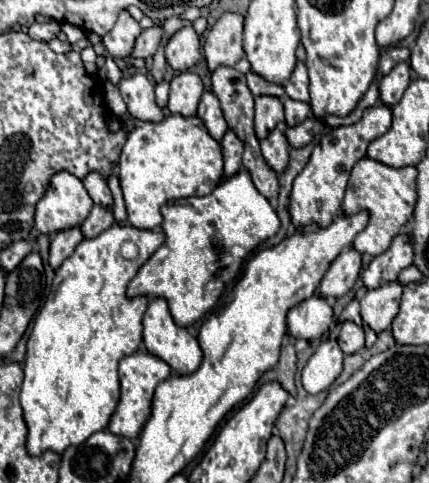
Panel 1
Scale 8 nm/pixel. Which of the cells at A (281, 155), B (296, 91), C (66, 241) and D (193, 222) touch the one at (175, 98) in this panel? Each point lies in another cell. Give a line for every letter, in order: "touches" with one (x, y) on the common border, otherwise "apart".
A: apart
B: apart
C: apart
D: apart

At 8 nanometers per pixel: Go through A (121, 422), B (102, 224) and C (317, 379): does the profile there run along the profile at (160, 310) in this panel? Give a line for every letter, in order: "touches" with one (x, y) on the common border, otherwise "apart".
A: touches (159, 358)
B: apart
C: apart

